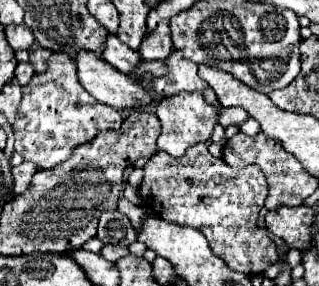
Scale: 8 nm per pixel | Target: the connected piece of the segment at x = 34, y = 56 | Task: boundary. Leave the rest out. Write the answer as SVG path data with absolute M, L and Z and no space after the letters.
M37 42L33 44L33 48L29 48L29 62L35 68L35 74L43 74L49 66L49 56L53 52L49 52L47 48L41 48Z

